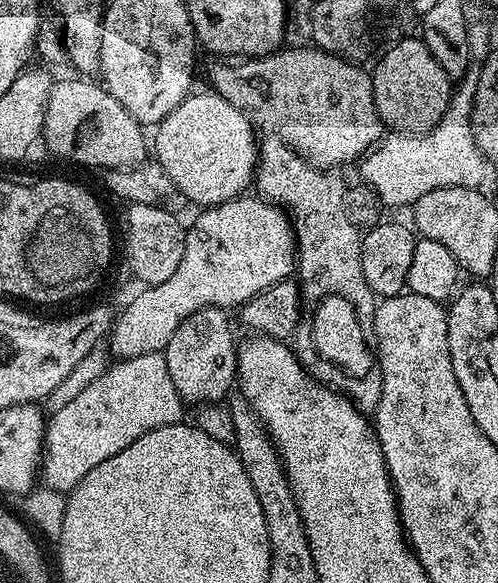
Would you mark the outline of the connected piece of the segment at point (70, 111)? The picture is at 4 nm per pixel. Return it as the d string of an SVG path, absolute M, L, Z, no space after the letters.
M74 77L75 79L63 79L52 82L49 101L45 109L45 121L43 122L42 142L47 142L47 147L55 155L63 159L72 159L83 167L103 167L102 169L126 169L136 167L144 162L149 155L149 139L143 136L144 124L138 123L113 97L107 92L106 87L87 77Z

